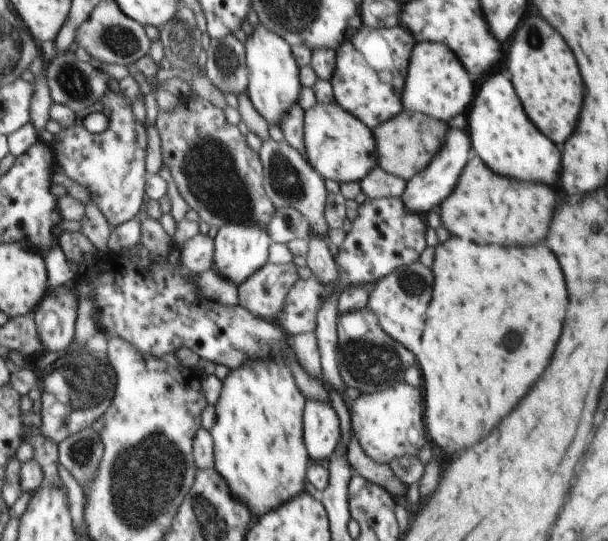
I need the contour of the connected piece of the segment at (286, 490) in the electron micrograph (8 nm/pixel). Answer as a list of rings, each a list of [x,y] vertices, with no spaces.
[[[283,356],[245,361],[240,367],[232,368],[222,382],[221,395],[214,405],[214,423],[209,431],[214,446],[214,469],[228,483],[233,496],[259,517],[305,492],[303,482],[310,463],[302,431],[306,399],[297,388],[290,365]]]

